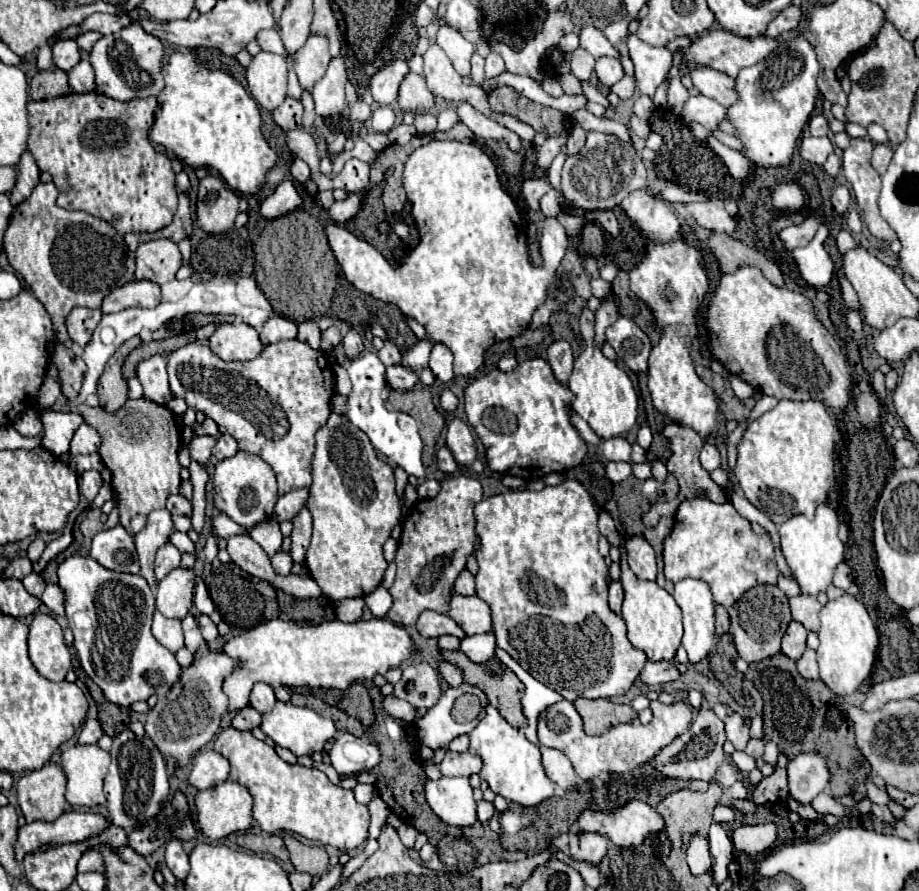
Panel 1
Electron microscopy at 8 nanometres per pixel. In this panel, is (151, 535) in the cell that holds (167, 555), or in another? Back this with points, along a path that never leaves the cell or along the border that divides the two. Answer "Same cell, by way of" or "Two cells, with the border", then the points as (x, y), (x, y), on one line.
Two cells, with the border (159, 581), (156, 578), (156, 573), (154, 572), (156, 552), (158, 551), (158, 548), (160, 548), (160, 546), (167, 544), (169, 541)

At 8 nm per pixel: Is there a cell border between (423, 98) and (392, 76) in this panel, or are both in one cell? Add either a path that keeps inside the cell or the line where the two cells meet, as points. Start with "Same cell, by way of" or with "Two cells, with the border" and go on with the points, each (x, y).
Two cells, with the border (396, 105), (400, 91), (400, 84), (402, 84), (404, 78), (406, 78), (406, 76), (411, 72)

